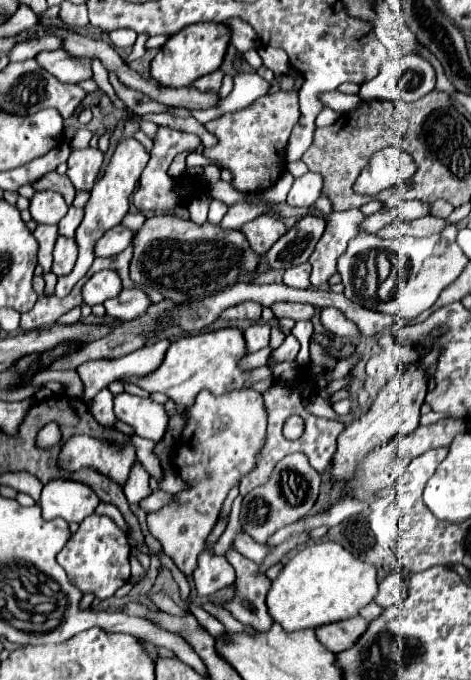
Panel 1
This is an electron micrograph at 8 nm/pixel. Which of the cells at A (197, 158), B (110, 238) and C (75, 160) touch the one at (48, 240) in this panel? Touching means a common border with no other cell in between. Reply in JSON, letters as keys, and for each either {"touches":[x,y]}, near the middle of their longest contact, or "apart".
{"A":"apart","B":"apart","C":"apart"}

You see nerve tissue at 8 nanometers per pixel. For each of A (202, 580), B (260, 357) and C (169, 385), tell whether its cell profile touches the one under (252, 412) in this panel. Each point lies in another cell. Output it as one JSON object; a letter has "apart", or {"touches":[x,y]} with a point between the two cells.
{"A":{"touches":[197,560]},"B":"apart","C":{"touches":[215,394]}}

